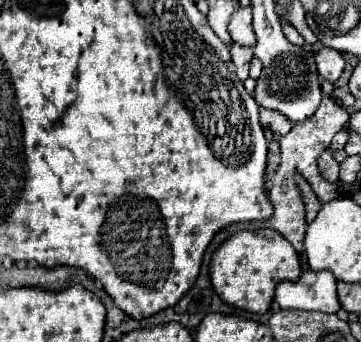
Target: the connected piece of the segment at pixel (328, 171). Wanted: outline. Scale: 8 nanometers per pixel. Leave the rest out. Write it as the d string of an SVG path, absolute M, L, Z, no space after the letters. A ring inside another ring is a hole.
M330 149L325 150L319 157L319 171L323 173L323 177L331 183L337 183L339 179L339 163L335 161Z

